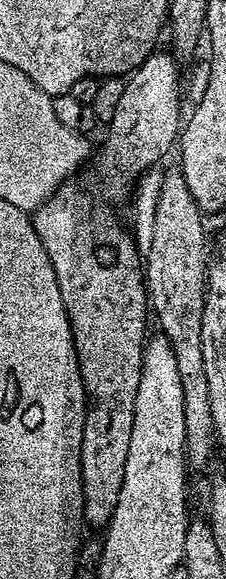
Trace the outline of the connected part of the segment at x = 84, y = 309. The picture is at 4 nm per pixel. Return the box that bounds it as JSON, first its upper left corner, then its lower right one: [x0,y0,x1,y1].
[31,51,182,526]

